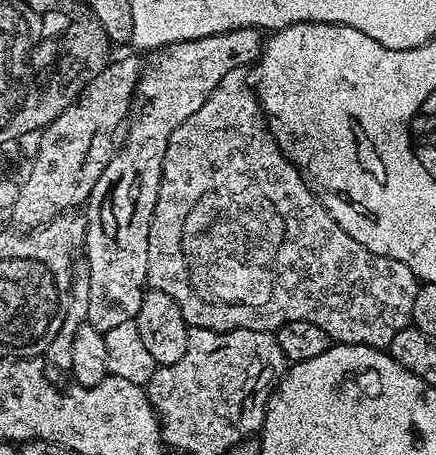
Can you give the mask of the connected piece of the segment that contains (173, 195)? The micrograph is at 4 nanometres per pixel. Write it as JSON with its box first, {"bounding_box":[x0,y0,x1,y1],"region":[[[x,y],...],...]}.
{"bounding_box":[147,69,419,348],"region":[[[244,69],[227,72],[227,76],[223,76],[223,80],[219,80],[219,84],[211,92],[211,96],[207,96],[203,108],[199,108],[199,112],[195,112],[195,116],[187,116],[187,120],[183,120],[183,124],[179,124],[179,128],[175,128],[175,132],[171,132],[171,140],[167,144],[167,152],[163,156],[163,176],[161,177],[161,187],[159,188],[159,200],[155,204],[155,216],[151,220],[151,236],[147,244],[148,289],[167,292],[167,296],[171,296],[171,300],[175,300],[175,304],[179,304],[179,312],[183,312],[183,320],[191,328],[198,326],[199,328],[207,328],[208,330],[268,330],[276,332],[278,328],[291,320],[307,320],[311,324],[319,324],[319,328],[323,328],[323,332],[327,332],[329,339],[337,344],[344,344],[346,346],[375,346],[378,348],[389,347],[391,340],[395,340],[396,334],[403,332],[403,328],[407,328],[412,323],[419,279],[411,272],[411,268],[407,268],[407,264],[399,264],[399,260],[391,260],[387,256],[379,256],[375,252],[363,248],[363,244],[359,244],[359,240],[351,240],[351,236],[347,236],[347,232],[343,232],[343,228],[339,228],[339,224],[335,224],[331,212],[327,208],[323,208],[323,204],[315,196],[315,192],[311,192],[311,188],[305,183],[303,175],[297,171],[297,167],[294,166],[292,160],[281,151],[279,144],[273,138],[273,133],[269,131],[265,120],[265,111],[261,109],[259,95],[251,85],[250,75],[248,78],[245,73]]]}

